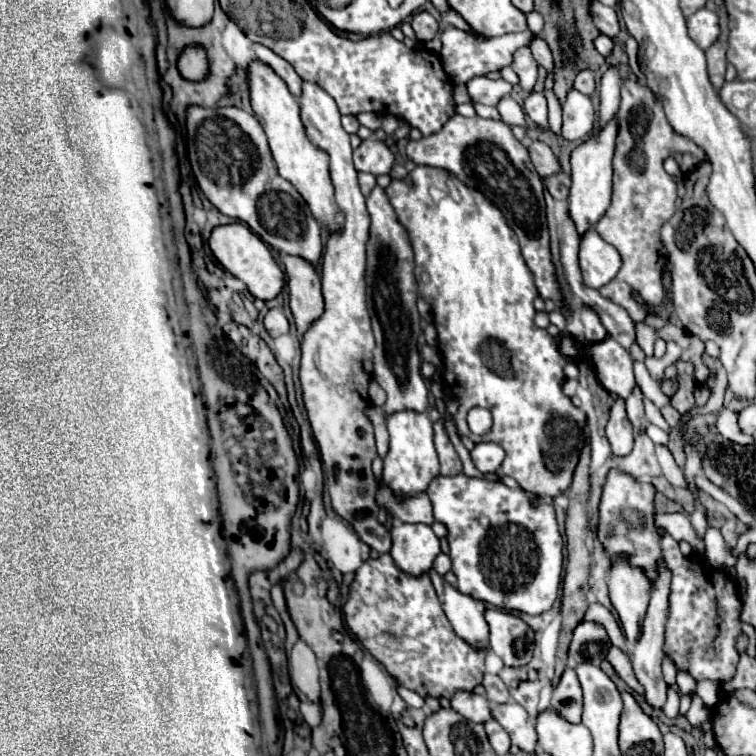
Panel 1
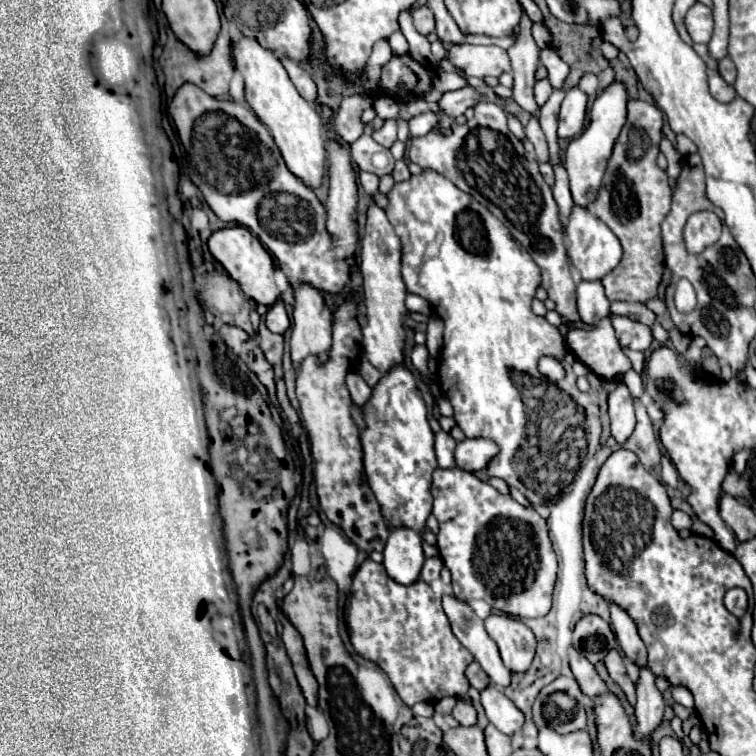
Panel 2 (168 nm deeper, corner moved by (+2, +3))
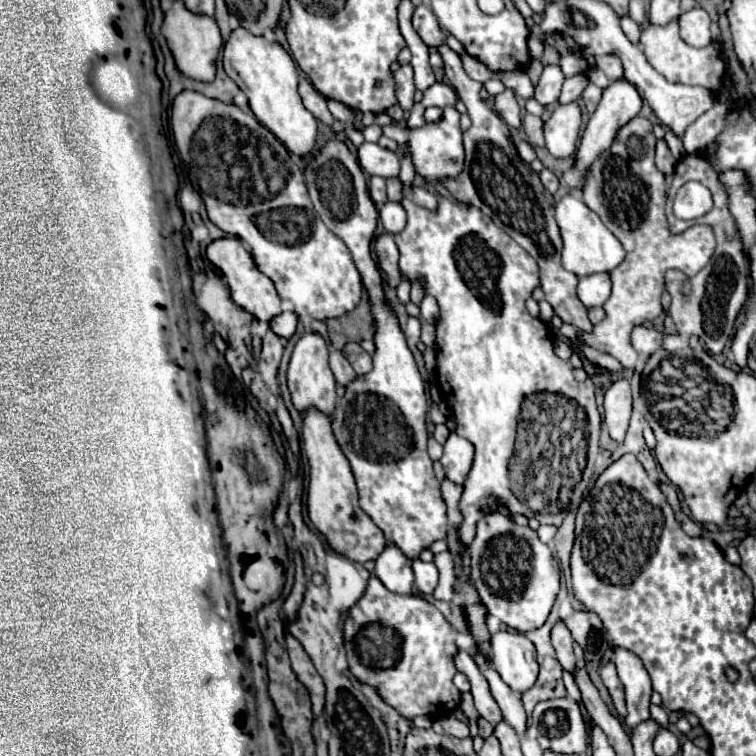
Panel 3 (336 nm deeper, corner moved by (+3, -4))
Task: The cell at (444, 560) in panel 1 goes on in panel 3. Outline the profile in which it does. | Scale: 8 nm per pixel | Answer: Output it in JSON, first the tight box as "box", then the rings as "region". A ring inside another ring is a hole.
{"box":[413,559,439,593],"region":[[[415,559],[413,561],[413,573],[415,573],[415,585],[421,593],[433,593],[433,589],[437,587],[437,577],[439,571],[433,563],[425,563]]]}

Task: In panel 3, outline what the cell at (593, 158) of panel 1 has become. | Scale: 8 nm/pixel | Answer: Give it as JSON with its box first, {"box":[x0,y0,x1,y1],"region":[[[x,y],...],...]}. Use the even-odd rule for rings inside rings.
{"box":[563,79,643,189],"region":[[[619,79],[619,81],[611,83],[607,89],[603,89],[603,99],[601,99],[597,111],[591,115],[591,119],[587,123],[587,129],[583,133],[581,145],[577,149],[577,163],[573,165],[573,169],[563,173],[563,179],[569,187],[577,187],[577,189],[583,187],[583,171],[587,171],[587,167],[591,167],[591,163],[595,161],[595,155],[599,155],[601,151],[605,151],[613,143],[615,131],[619,131],[619,127],[623,127],[635,115],[639,115],[641,105],[643,105],[643,101],[641,101],[641,95],[639,95],[637,87],[633,83],[629,83],[627,79]]]}

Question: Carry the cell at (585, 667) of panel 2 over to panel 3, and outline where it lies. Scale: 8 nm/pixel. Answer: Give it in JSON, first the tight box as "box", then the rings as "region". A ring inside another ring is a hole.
{"box":[551,621,575,671],"region":[[[557,621],[551,629],[551,643],[553,649],[557,653],[557,659],[561,663],[563,669],[571,671],[571,667],[575,667],[575,653],[573,653],[573,637],[571,631],[565,627],[563,621]]]}

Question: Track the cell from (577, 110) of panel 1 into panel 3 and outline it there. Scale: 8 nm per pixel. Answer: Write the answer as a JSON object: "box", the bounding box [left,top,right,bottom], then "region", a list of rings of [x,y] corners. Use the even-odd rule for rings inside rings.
{"box":[543,103,581,159],"region":[[[577,103],[557,105],[551,117],[543,123],[543,133],[549,153],[559,159],[571,157],[577,151],[579,127],[581,127],[579,105]]]}

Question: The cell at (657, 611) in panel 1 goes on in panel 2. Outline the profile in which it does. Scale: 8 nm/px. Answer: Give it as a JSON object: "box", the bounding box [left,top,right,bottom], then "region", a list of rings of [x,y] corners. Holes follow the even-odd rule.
{"box":[634,666,666,738],"region":[[[640,666],[640,678],[636,682],[638,724],[634,726],[634,732],[640,738],[650,736],[662,724],[662,714],[666,708],[662,692],[656,688],[654,680],[656,680],[656,676],[652,674],[652,670],[648,666]]]}

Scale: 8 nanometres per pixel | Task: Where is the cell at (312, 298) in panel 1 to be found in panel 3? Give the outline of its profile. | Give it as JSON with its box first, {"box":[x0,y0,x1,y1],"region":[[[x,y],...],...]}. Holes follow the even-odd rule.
{"box":[287,333,335,417],"region":[[[305,333],[291,355],[289,371],[287,371],[287,381],[289,381],[289,391],[295,409],[299,411],[301,417],[305,417],[307,409],[317,409],[325,415],[331,415],[335,409],[335,377],[329,369],[329,347],[325,345],[323,337],[317,333]]]}

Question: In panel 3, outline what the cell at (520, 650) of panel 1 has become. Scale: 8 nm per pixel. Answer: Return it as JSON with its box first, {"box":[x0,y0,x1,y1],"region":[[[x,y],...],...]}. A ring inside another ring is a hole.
{"box":[491,633,537,693],"region":[[[495,633],[491,637],[491,663],[513,691],[525,693],[537,681],[535,645],[521,633]]]}

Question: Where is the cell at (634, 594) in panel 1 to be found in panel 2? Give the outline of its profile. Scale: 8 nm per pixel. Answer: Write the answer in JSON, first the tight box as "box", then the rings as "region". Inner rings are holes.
{"box":[610,604,646,666],"region":[[[618,604],[610,606],[610,614],[612,614],[612,628],[616,634],[616,640],[626,652],[626,656],[632,658],[638,666],[646,666],[646,646],[638,634],[636,620]]]}

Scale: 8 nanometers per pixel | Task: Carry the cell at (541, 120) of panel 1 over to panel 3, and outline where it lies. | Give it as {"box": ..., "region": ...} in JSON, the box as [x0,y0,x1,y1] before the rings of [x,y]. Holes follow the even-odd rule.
{"box":[535,65,565,105],"region":[[[547,65],[543,69],[543,75],[539,79],[539,85],[535,87],[535,99],[541,105],[557,103],[559,93],[561,93],[561,87],[563,87],[563,81],[565,81],[565,75],[563,75],[561,67],[559,65]]]}

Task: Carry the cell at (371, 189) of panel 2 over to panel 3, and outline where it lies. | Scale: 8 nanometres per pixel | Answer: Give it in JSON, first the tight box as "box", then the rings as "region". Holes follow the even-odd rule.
{"box":[369,177,387,207],"region":[[[371,177],[369,179],[369,193],[377,207],[381,207],[387,201],[387,189],[385,189],[385,179],[383,177]]]}

